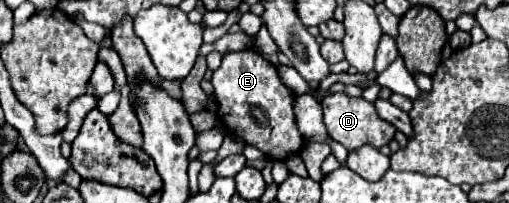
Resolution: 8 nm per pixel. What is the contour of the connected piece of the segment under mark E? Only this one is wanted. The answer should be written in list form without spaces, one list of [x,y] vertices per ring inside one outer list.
[[[256,49],[227,52],[221,66],[211,78],[213,96],[217,100],[217,118],[229,132],[245,138],[247,144],[259,148],[273,160],[283,160],[291,152],[299,152],[305,144],[297,130],[293,116],[293,92],[283,86],[271,62],[267,62]]]

